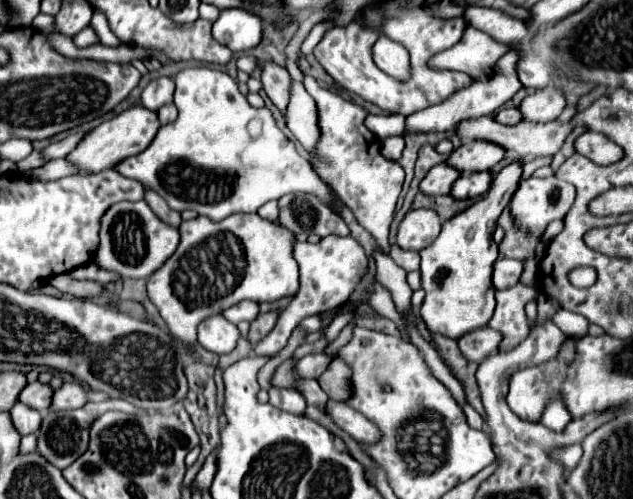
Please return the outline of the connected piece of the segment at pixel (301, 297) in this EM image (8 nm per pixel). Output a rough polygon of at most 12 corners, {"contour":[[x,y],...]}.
{"contour":[[352,236],[294,240],[300,290],[258,356],[274,356],[306,316],[346,304],[368,256]]}

